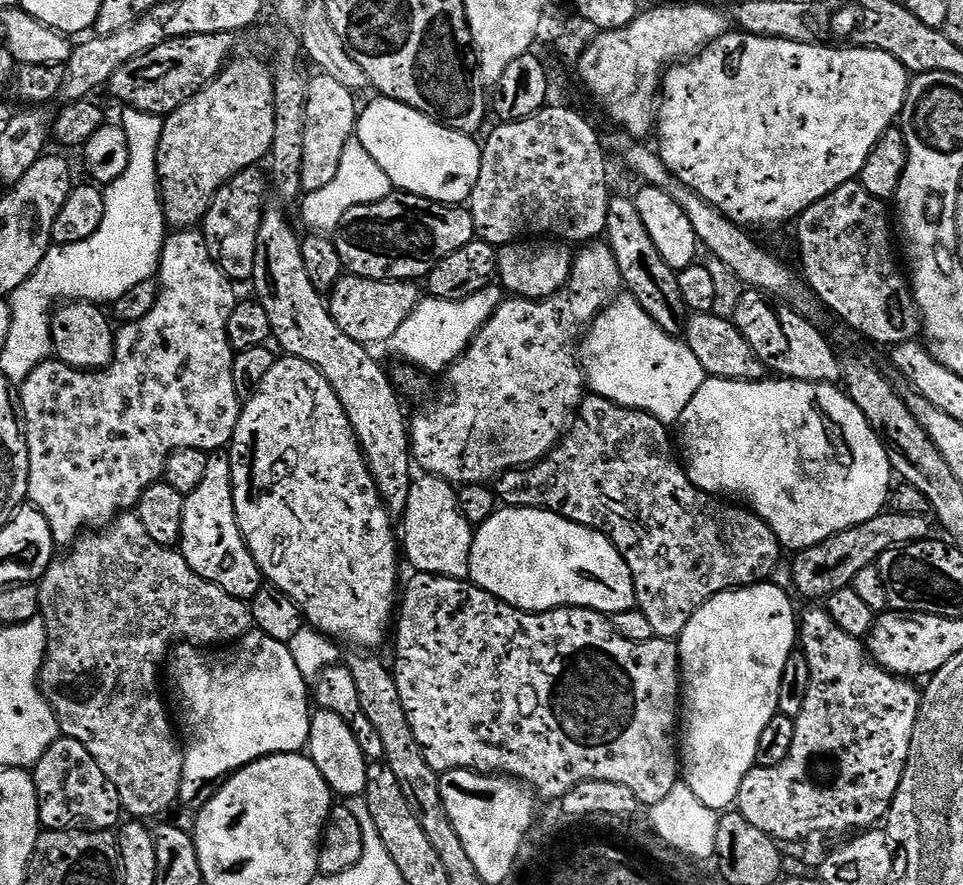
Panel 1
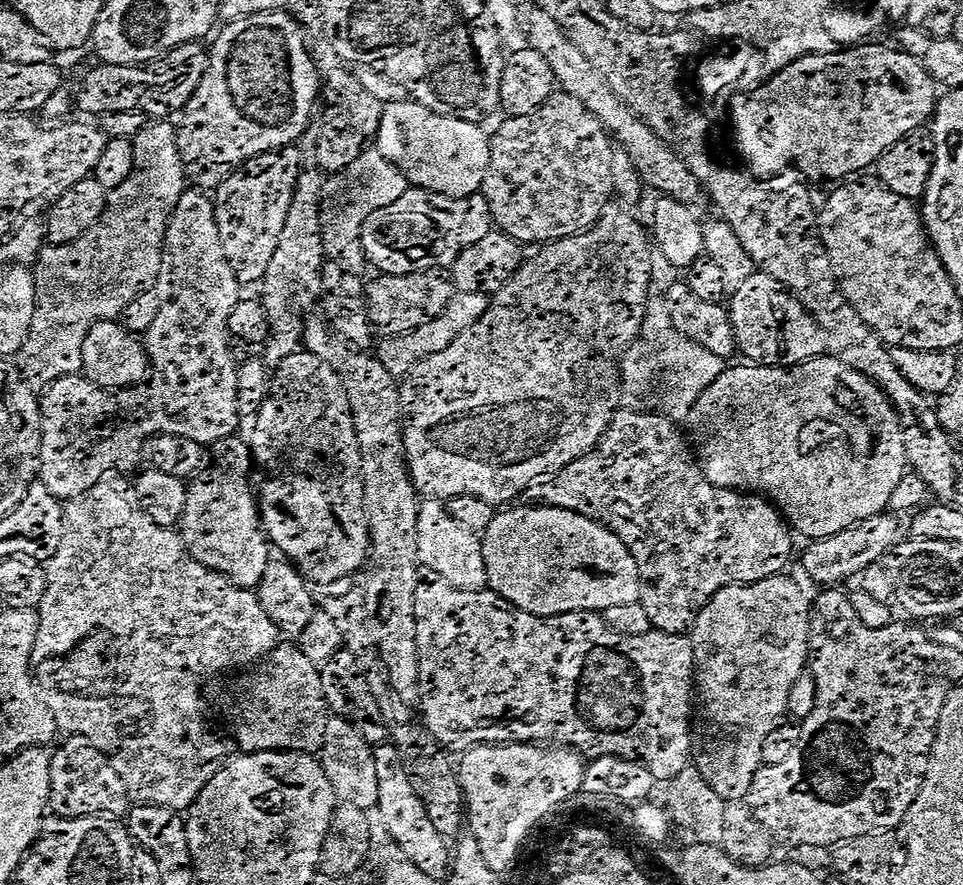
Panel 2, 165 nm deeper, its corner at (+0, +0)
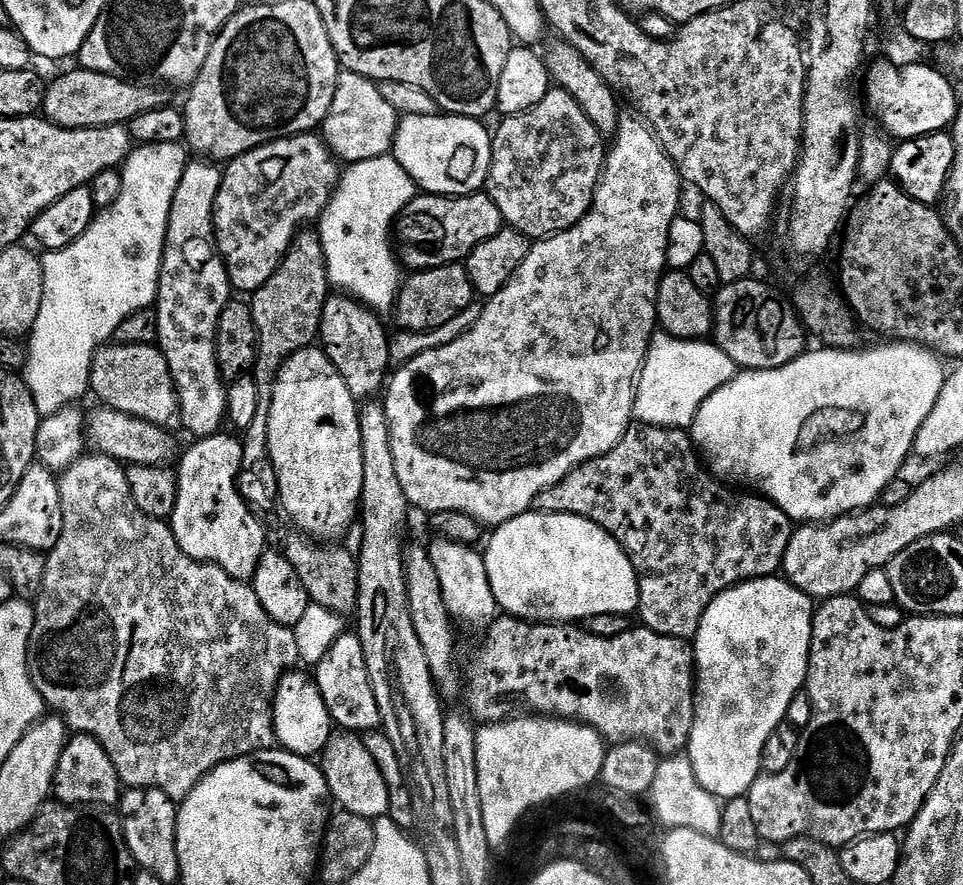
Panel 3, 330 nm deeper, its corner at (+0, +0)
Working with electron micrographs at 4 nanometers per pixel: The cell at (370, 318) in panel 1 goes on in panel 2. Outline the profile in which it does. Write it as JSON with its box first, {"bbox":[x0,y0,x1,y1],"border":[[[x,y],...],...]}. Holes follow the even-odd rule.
{"bbox":[367,267,458,336],"border":[[[451,267],[418,270],[414,274],[401,276],[385,275],[380,279],[384,280],[367,285],[367,312],[375,327],[390,336],[422,330],[438,322],[458,298],[456,273]]]}

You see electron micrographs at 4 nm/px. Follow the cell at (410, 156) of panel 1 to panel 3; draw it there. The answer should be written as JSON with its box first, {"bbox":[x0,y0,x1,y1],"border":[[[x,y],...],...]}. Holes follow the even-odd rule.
{"bbox":[392,116,492,196],"border":[[[406,116],[397,123],[392,152],[425,193],[471,196],[487,185],[492,165],[492,136],[480,124],[479,119],[470,116]]]}

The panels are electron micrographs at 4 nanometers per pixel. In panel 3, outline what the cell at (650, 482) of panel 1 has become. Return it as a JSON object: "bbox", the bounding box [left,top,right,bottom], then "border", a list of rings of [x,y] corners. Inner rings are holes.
{"bbox":[532,423,794,642],"border":[[[633,423],[623,438],[606,454],[585,464],[579,464],[562,482],[542,490],[534,498],[532,508],[550,514],[570,514],[594,521],[624,547],[632,558],[636,574],[640,577],[640,607],[643,627],[663,636],[673,636],[685,642],[695,637],[702,614],[718,594],[733,588],[745,580],[763,580],[765,576],[776,576],[781,571],[786,546],[794,531],[794,521],[777,504],[756,494],[744,494],[740,506],[732,500],[718,500],[716,492],[700,496],[690,504],[688,512],[684,492],[676,488],[676,468],[686,464],[688,454],[698,454],[691,435],[678,428],[659,428],[653,424]]]}

